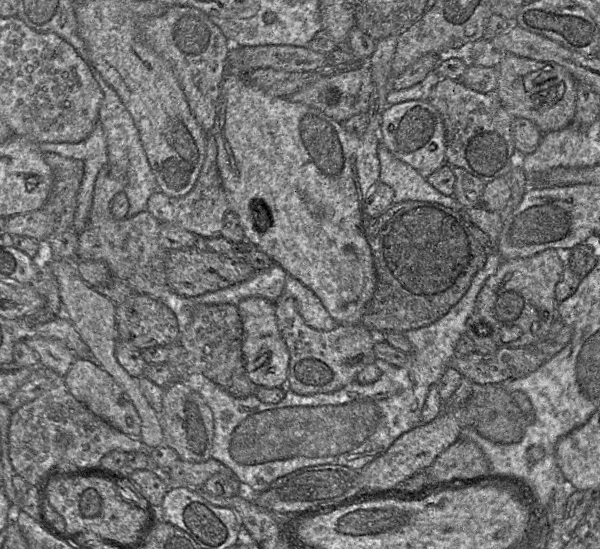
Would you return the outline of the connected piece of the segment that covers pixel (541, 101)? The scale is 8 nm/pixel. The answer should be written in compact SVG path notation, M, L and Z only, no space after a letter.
M508 54L500 63L496 94L507 112L515 118L525 118L543 133L560 131L574 120L577 82L562 66L554 62L539 62Z

